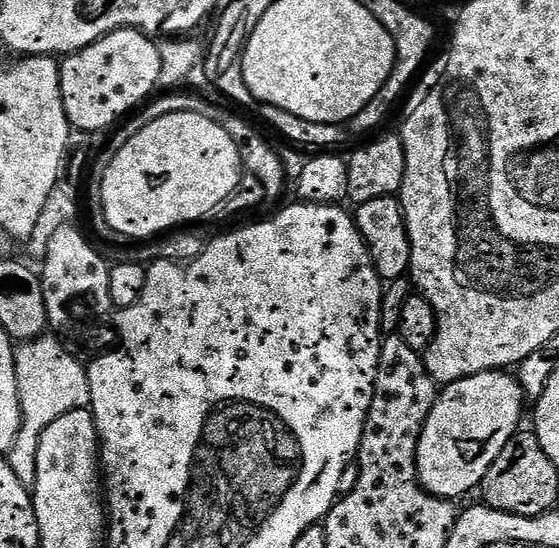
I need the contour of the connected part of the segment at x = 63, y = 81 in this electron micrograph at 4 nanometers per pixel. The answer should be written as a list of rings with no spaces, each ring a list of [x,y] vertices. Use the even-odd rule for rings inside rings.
[[[121,27],[118,31],[100,37],[92,45],[80,49],[74,55],[67,55],[61,60],[60,93],[66,120],[73,130],[95,133],[94,131],[102,131],[105,127],[113,128],[119,120],[129,116],[139,104],[151,98],[150,90],[159,86],[162,53],[159,44],[157,42],[154,44],[150,39],[153,38],[147,32],[139,31],[137,27]]]

